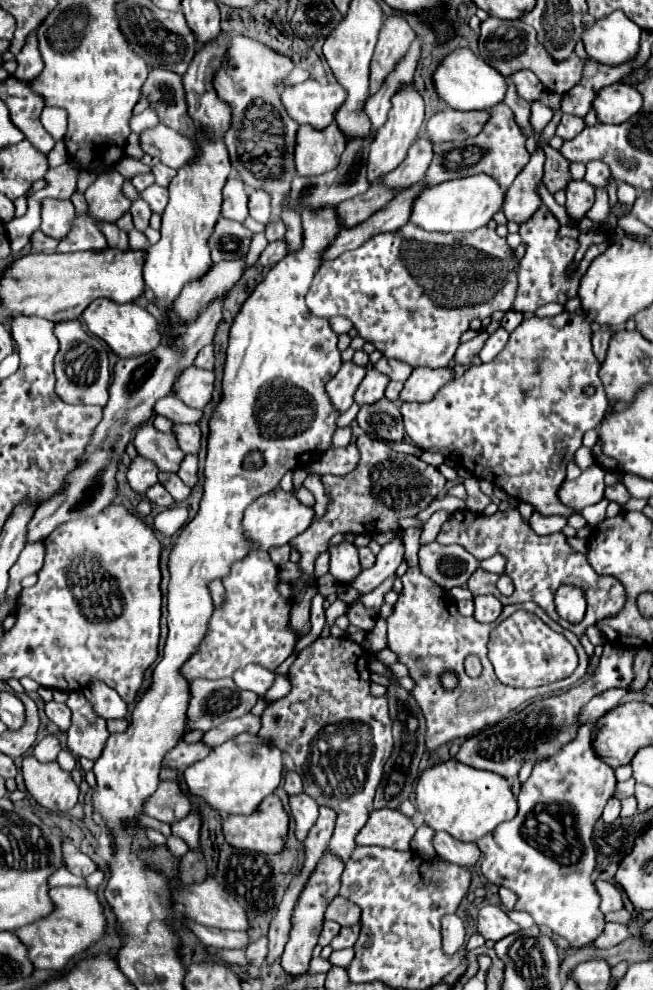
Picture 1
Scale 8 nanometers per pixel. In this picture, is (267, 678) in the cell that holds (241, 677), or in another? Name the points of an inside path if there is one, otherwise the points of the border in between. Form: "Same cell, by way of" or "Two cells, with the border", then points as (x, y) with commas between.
Same cell, by way of (254, 674)

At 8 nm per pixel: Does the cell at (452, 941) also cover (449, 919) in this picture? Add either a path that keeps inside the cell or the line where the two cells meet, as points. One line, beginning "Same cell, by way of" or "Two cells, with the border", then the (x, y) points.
Same cell, by way of (452, 930)

